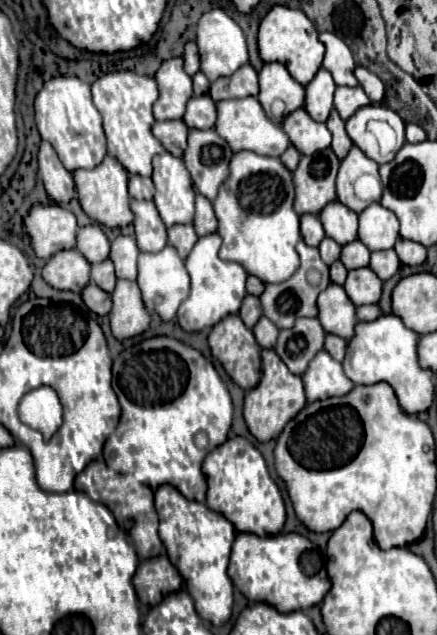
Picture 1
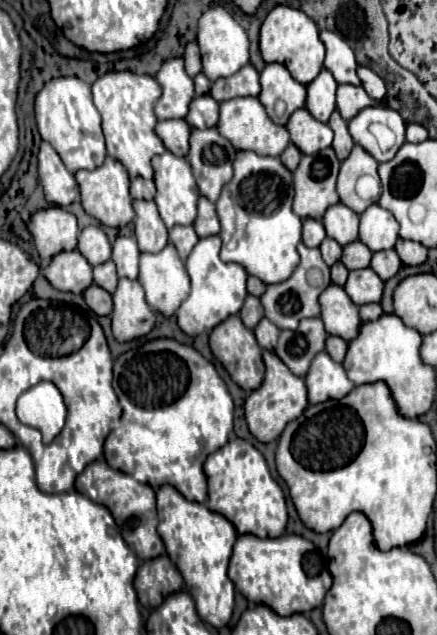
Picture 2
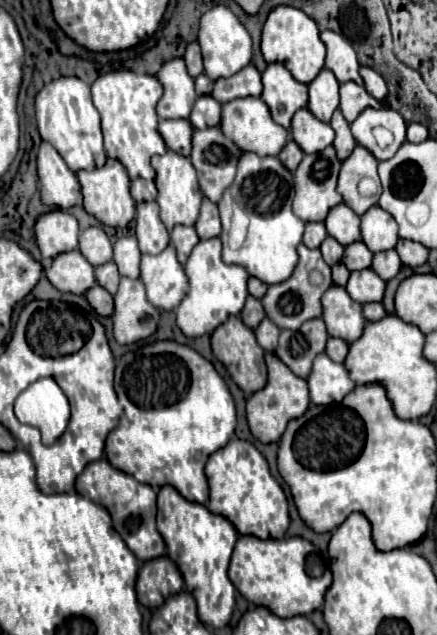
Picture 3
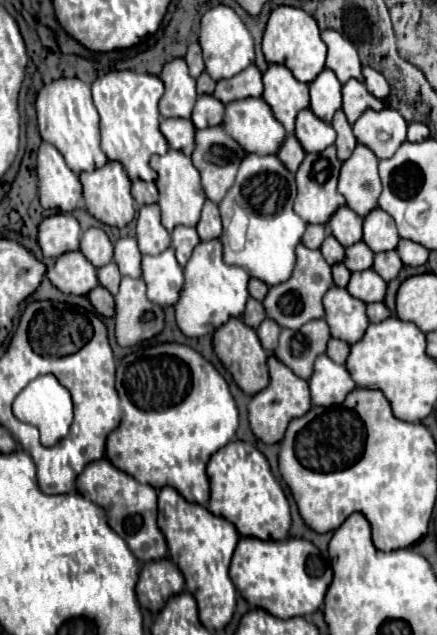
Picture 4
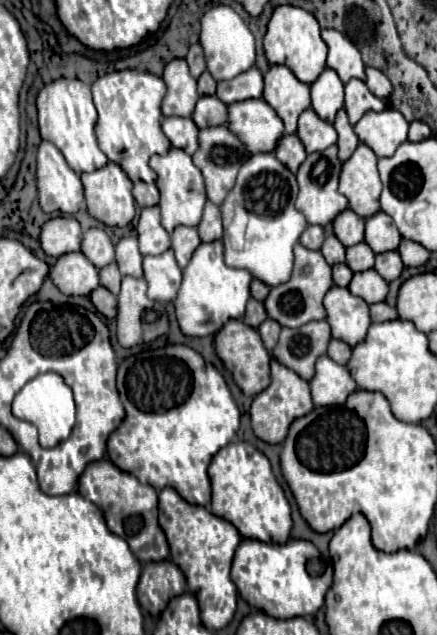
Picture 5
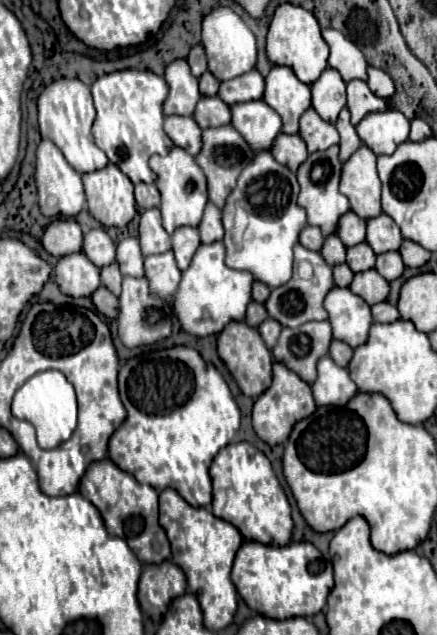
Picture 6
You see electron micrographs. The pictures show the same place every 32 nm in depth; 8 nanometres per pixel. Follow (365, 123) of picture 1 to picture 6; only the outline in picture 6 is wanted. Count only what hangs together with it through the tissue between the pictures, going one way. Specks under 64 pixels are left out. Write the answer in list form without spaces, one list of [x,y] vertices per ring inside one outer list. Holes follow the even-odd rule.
[[[398,110],[368,114],[358,126],[358,136],[374,154],[392,154],[398,144],[408,140],[410,120]]]

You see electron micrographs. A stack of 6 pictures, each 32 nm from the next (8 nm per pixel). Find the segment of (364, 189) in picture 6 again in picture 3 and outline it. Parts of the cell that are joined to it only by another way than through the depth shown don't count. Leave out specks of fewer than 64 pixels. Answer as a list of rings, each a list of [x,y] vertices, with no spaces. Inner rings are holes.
[[[360,144],[354,148],[352,156],[348,156],[348,160],[342,162],[340,176],[338,176],[338,192],[342,194],[344,204],[352,208],[358,216],[362,216],[368,208],[378,204],[378,194],[362,196],[358,192],[358,182],[362,178],[378,180],[376,168],[378,168],[378,160],[372,156],[370,150],[366,150]]]

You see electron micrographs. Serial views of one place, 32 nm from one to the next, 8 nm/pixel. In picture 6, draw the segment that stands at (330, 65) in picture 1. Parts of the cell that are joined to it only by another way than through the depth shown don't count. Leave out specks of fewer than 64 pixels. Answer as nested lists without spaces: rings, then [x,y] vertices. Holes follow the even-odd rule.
[[[334,28],[322,30],[322,38],[330,46],[328,66],[338,70],[340,76],[344,78],[344,82],[350,82],[354,78],[368,80],[366,56],[354,42],[350,42],[340,30],[334,30]]]

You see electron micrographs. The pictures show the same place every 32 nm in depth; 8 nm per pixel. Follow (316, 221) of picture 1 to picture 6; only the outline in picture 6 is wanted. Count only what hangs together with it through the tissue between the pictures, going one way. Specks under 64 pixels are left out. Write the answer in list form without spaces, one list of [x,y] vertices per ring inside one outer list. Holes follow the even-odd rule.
[[[306,226],[306,228],[300,232],[300,244],[302,244],[304,248],[308,248],[308,250],[318,252],[318,250],[322,248],[322,244],[324,244],[324,236],[322,236],[320,228],[316,228],[316,226]]]

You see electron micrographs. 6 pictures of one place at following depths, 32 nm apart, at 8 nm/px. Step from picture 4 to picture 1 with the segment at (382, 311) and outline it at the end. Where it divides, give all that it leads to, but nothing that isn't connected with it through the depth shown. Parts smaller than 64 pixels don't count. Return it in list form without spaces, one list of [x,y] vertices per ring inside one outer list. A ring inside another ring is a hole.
[[[366,304],[356,308],[358,320],[376,320],[380,316],[380,306],[378,304]]]

